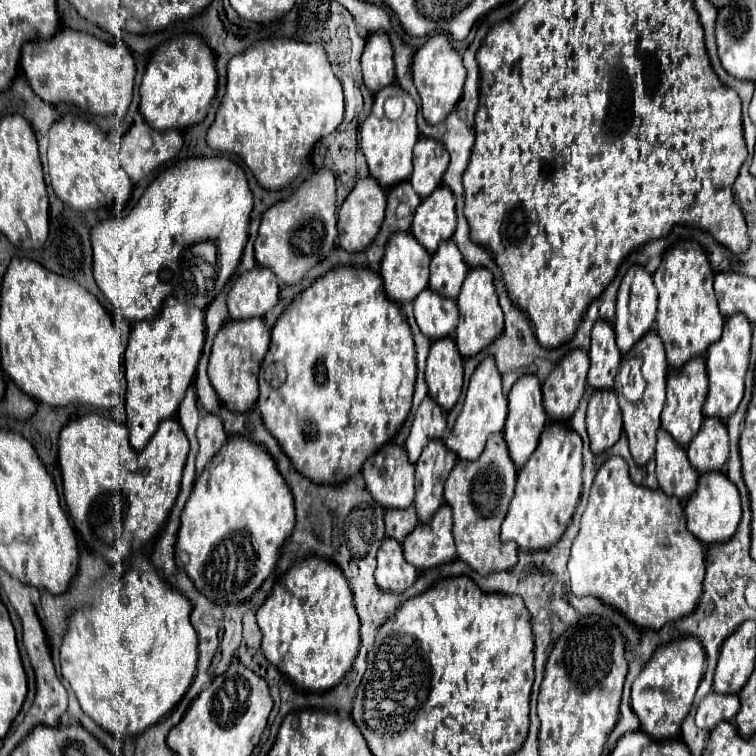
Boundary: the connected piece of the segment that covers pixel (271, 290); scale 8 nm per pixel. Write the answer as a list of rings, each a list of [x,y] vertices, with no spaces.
[[[256,266],[244,274],[238,276],[238,280],[234,282],[232,290],[228,292],[228,312],[230,312],[230,318],[232,320],[246,320],[246,318],[264,318],[266,312],[270,312],[276,302],[278,302],[278,278],[276,274],[266,268],[266,266]]]

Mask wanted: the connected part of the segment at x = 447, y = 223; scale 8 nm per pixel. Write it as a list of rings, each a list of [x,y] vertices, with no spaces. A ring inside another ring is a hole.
[[[440,186],[414,212],[412,234],[432,254],[442,240],[450,240],[456,228],[454,196],[450,188]]]

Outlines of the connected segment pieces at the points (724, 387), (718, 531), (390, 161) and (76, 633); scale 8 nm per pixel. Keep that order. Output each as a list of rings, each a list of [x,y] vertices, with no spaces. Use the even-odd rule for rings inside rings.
[[[734,314],[724,324],[724,334],[718,342],[710,344],[706,354],[706,370],[708,370],[708,396],[704,402],[704,416],[728,418],[736,412],[742,396],[744,396],[744,374],[748,370],[750,356],[750,336],[752,324],[744,314]]]
[[[704,472],[698,478],[698,488],[686,500],[684,514],[688,520],[688,530],[704,544],[726,542],[736,532],[742,510],[740,510],[740,494],[736,484],[724,472]]]
[[[390,84],[374,94],[374,106],[370,116],[364,120],[360,130],[360,146],[366,156],[370,176],[374,176],[384,188],[390,188],[402,180],[408,180],[412,172],[412,148],[418,140],[418,126],[416,126],[416,104],[408,92],[404,92],[398,84]],[[392,96],[400,96],[404,100],[404,112],[398,120],[388,120],[384,114],[384,102]]]
[[[142,558],[142,560],[136,560],[134,562],[134,568],[132,572],[136,574],[126,574],[122,578],[104,578],[100,584],[98,584],[98,598],[88,604],[88,606],[82,606],[78,608],[70,618],[68,618],[68,630],[62,638],[62,646],[60,646],[60,662],[62,662],[62,676],[70,682],[82,710],[98,724],[102,726],[104,730],[110,730],[112,734],[116,736],[136,736],[136,732],[144,732],[148,726],[156,724],[160,718],[164,718],[176,704],[178,700],[184,696],[184,692],[190,688],[194,676],[196,676],[196,670],[198,670],[198,634],[190,622],[190,612],[194,608],[192,600],[182,596],[182,592],[174,592],[174,588],[156,572],[156,568],[150,564],[150,560]]]

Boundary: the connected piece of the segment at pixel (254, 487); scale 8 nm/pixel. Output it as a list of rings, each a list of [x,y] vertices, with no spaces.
[[[230,436],[220,452],[206,464],[204,472],[196,478],[192,494],[180,516],[180,532],[176,542],[176,566],[186,572],[198,592],[212,598],[218,606],[246,602],[254,590],[270,576],[280,556],[280,546],[290,538],[294,528],[294,502],[292,492],[278,472],[274,458],[264,448],[244,436]]]

